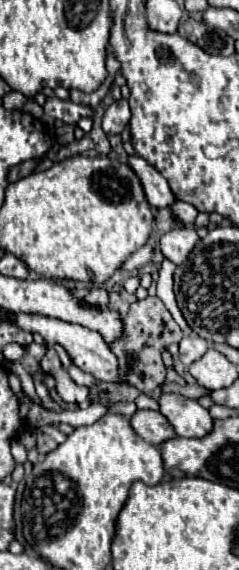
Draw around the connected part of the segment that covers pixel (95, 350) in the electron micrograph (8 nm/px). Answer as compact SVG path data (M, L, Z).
M18 313L18 325L26 331L32 331L32 333L40 333L42 339L46 339L48 343L60 343L72 363L76 367L80 367L82 371L94 375L98 381L104 381L104 383L124 383L122 375L120 375L120 365L116 361L116 355L110 351L110 347L102 341L102 337L96 333L96 331L90 331L82 325L72 325L72 323L64 323L60 319L50 319L50 317L40 317L40 315L26 315L26 313Z

